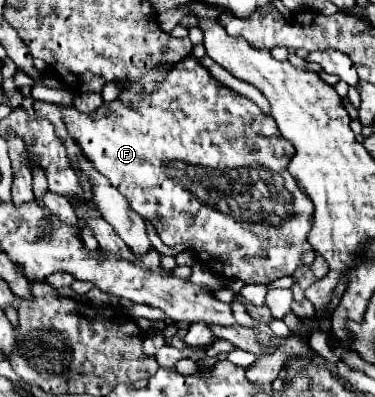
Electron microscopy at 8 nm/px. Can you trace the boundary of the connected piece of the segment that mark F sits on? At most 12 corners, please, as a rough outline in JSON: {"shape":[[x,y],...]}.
{"shape":[[186,57],[60,105],[94,169],[212,273],[310,265],[292,143]]}

